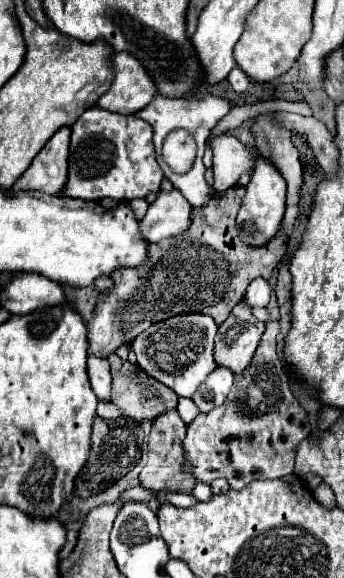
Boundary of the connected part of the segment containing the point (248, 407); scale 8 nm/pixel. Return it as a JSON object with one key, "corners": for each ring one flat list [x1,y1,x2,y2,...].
{"corners":[[279,320,267,322,267,330,259,342,259,348,243,374,235,376,235,384,225,400,225,404,217,406,207,414,199,414,189,426,187,436,183,440,183,450,189,460,189,470,197,476,197,480,211,484,217,478,225,478,233,490,245,488,249,482,259,478,283,478,293,472,297,446,307,438,309,424,307,412,299,406,295,396,289,390,287,376,283,372,283,364,277,356,277,334]]}

